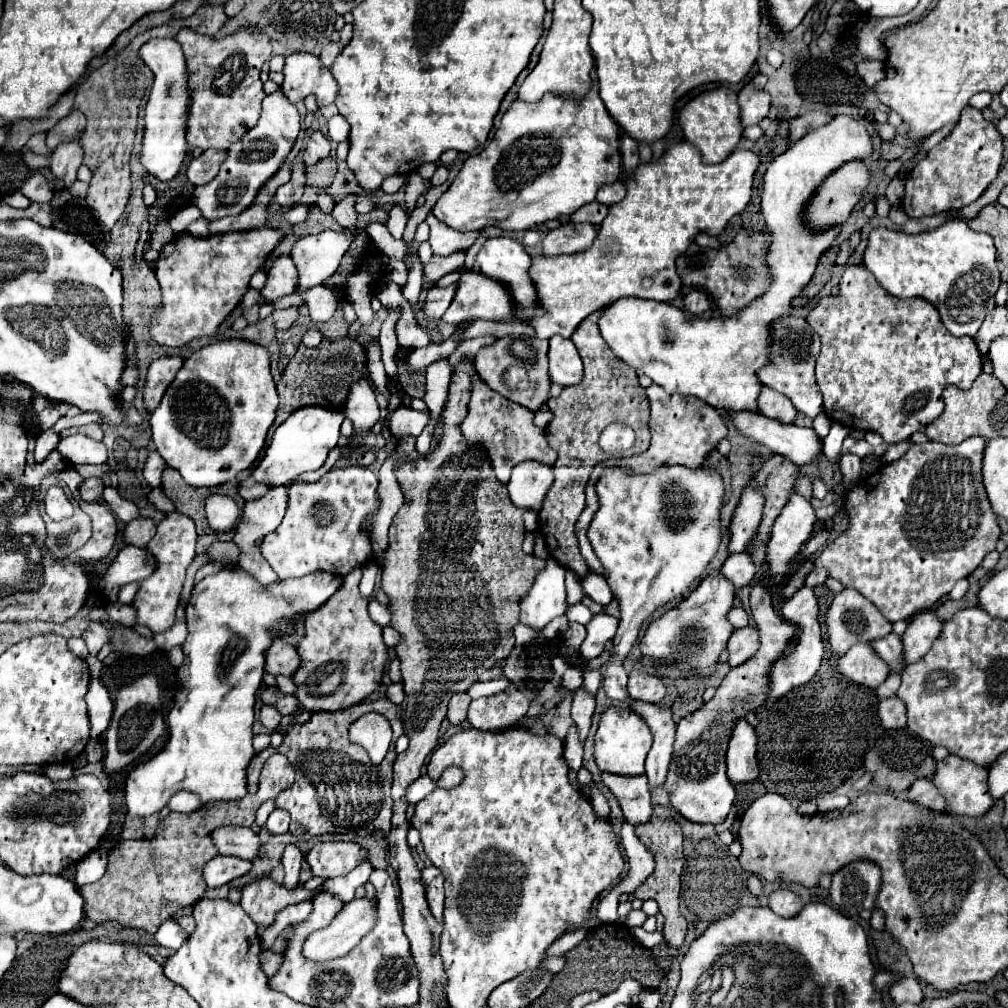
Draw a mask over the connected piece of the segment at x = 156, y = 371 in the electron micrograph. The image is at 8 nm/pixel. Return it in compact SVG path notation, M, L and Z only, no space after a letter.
M160 357L150 365L146 387L144 387L144 407L146 407L146 411L154 411L158 407L164 391L174 381L182 363L184 363L184 357Z

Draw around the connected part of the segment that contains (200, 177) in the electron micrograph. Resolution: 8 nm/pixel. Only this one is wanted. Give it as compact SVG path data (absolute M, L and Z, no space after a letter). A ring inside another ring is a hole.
M206 149L200 157L192 159L190 167L188 167L188 181L192 185L204 185L208 181L212 181L218 175L220 163L226 159L226 151L220 149Z

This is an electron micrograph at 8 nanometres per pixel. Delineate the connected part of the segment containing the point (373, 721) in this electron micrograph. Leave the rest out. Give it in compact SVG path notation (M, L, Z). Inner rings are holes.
M374 712L356 719L350 725L350 741L362 745L368 751L372 763L378 765L384 759L388 745L392 741L392 729L388 719Z

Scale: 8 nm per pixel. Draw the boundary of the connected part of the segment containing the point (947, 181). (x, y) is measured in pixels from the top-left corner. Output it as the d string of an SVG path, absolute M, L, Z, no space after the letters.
M966 107L962 111L962 117L958 121L958 125L952 129L952 133L940 141L934 149L928 151L926 159L922 159L910 173L908 181L906 181L906 193L902 199L902 209L906 211L908 217L924 217L924 215L938 215L944 211L952 211L952 209L962 209L968 203L976 201L984 189L994 181L994 177L998 175L1002 163L1002 135L998 133L994 123L988 123L982 113L974 107Z

